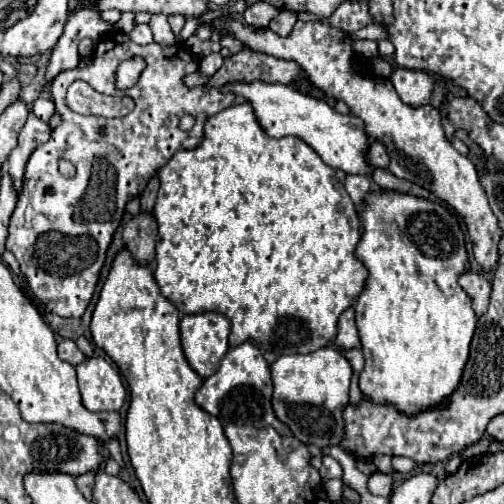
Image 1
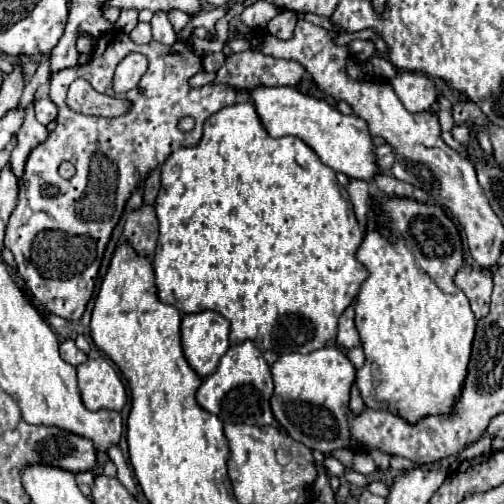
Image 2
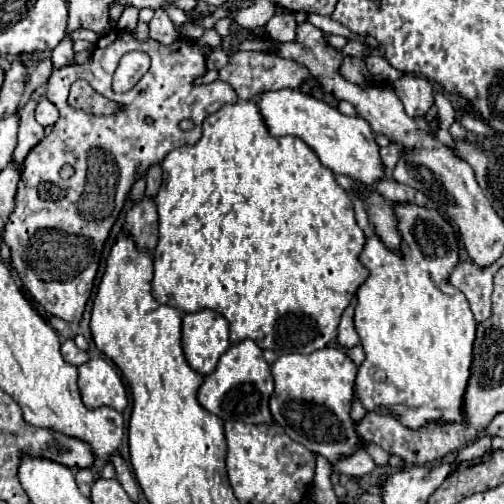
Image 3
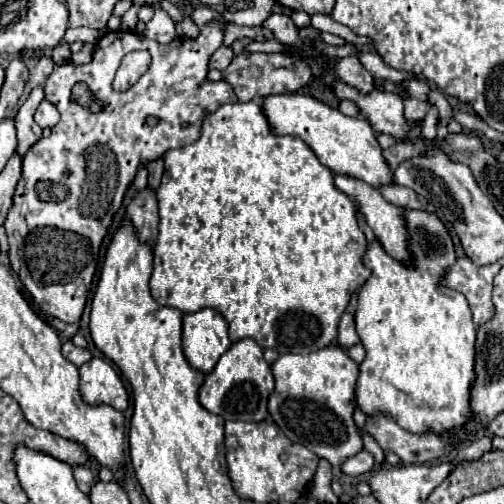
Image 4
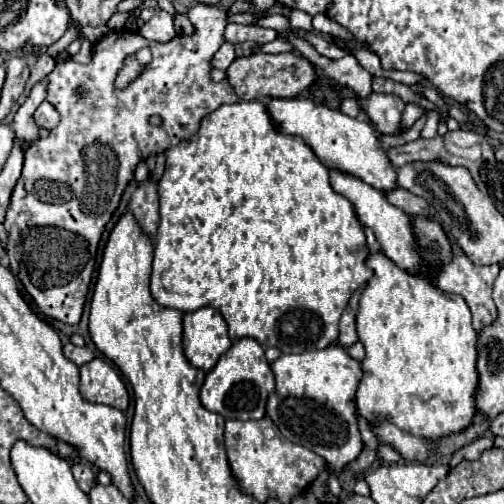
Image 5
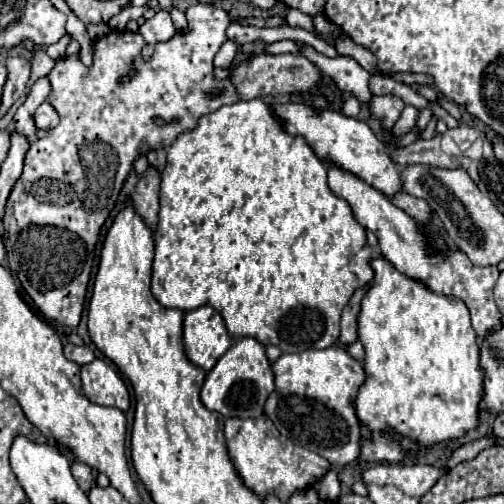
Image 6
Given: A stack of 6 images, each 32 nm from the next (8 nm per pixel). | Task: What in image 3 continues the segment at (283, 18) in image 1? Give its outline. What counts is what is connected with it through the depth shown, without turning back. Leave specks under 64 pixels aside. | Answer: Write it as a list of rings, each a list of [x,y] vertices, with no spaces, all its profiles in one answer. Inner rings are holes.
[[[274,14],[266,26],[272,40],[278,42],[294,42],[296,40],[296,22],[294,14]]]

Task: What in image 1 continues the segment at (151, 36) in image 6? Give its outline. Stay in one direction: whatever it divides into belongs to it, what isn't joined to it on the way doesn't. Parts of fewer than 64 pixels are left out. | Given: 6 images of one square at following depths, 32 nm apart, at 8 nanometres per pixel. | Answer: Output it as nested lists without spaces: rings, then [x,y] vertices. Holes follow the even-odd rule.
[[[152,18],[150,28],[152,28],[152,34],[154,34],[154,42],[164,44],[164,46],[172,46],[176,42],[176,36],[174,36],[166,18]]]

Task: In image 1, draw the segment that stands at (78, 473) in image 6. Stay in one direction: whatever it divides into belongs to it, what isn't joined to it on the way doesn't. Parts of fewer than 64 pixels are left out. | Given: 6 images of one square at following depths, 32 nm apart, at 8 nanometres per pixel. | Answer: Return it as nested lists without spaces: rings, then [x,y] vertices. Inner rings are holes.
[[[86,472],[86,474],[80,474],[76,476],[76,486],[80,488],[80,492],[92,500],[92,486],[94,486],[94,472]]]

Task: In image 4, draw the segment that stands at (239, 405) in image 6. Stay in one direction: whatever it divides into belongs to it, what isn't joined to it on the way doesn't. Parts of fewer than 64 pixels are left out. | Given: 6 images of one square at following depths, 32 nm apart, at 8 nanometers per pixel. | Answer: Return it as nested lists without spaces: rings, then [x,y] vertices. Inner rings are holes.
[[[244,338],[240,342],[234,342],[230,350],[220,356],[214,370],[206,376],[200,388],[200,404],[224,420],[260,422],[268,418],[266,402],[272,390],[274,376],[270,364],[264,360],[264,350],[252,338]]]

